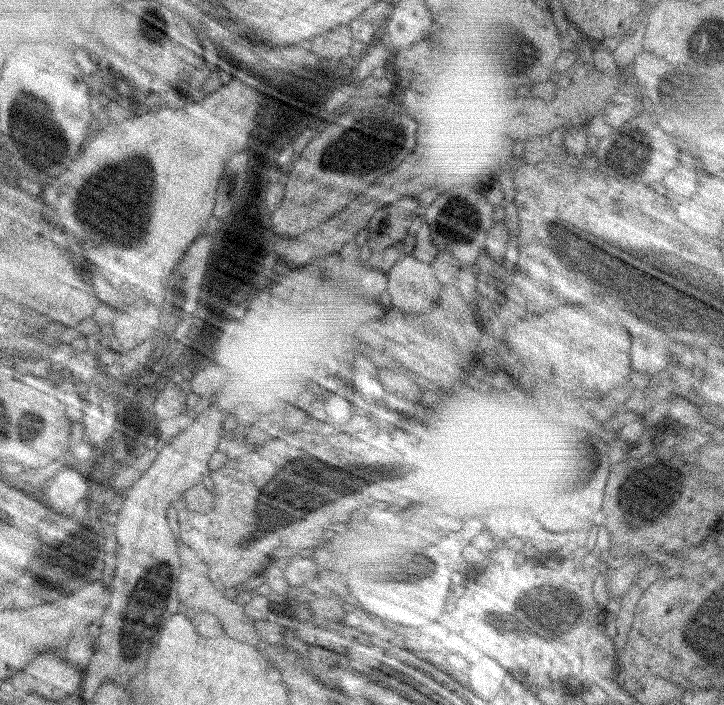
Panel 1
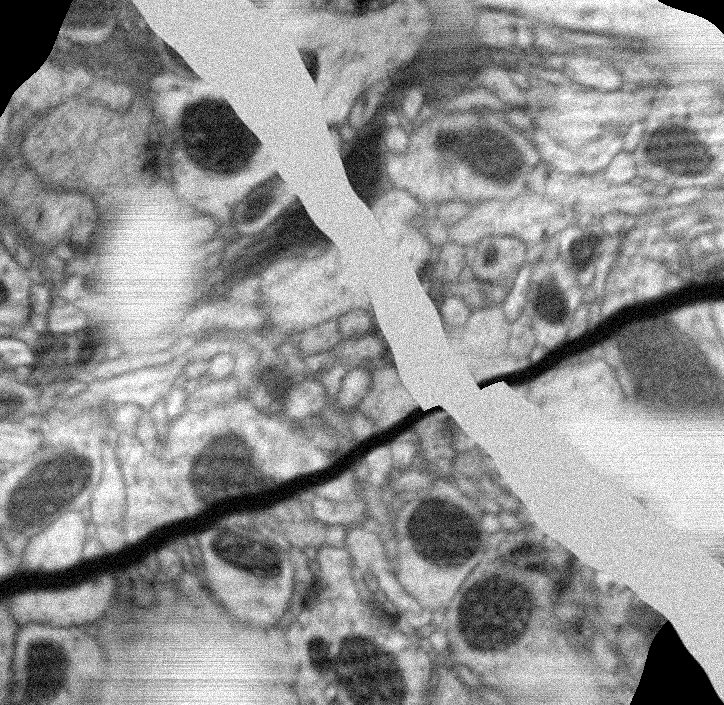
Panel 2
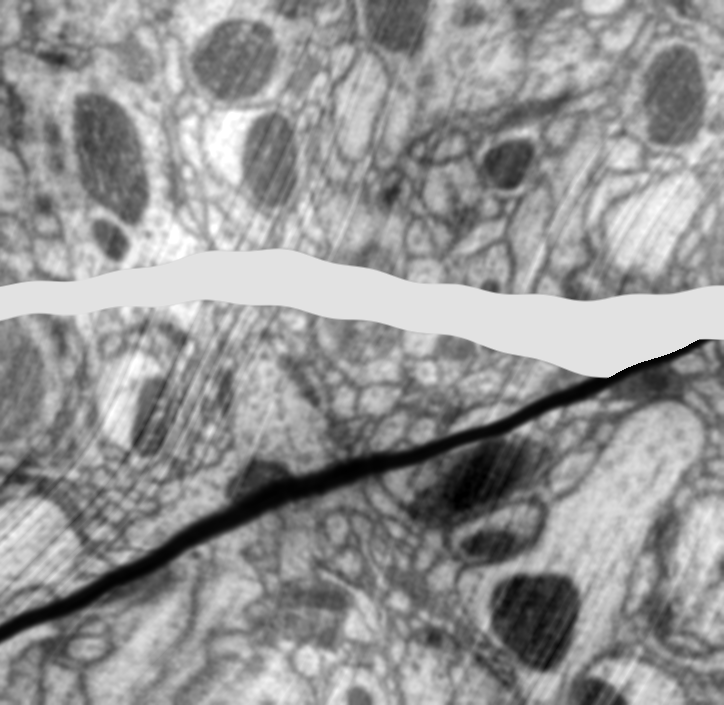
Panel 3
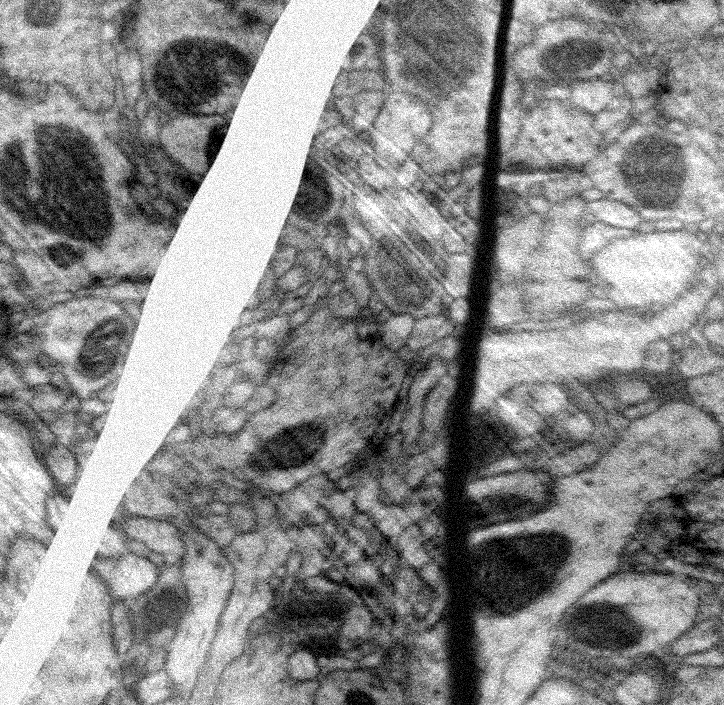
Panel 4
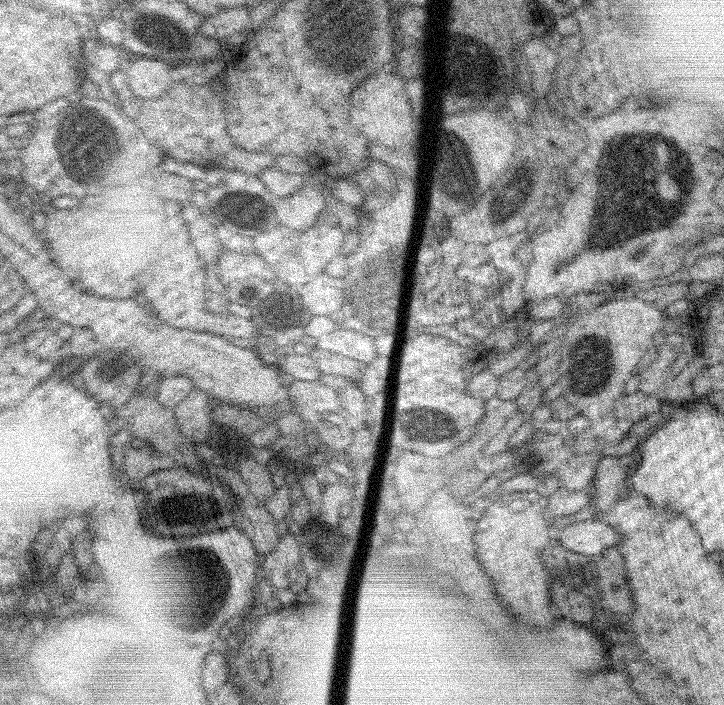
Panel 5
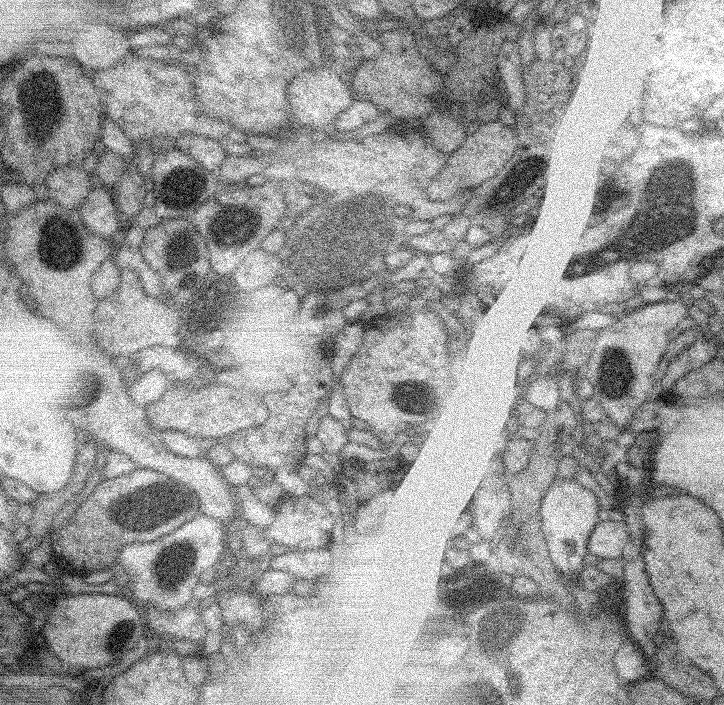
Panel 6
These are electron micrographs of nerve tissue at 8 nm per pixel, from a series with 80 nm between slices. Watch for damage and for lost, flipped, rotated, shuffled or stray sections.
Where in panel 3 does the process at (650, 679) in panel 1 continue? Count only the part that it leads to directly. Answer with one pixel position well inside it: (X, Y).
(8, 29)

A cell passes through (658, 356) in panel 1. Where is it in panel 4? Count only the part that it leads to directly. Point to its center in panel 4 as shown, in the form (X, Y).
(367, 103)

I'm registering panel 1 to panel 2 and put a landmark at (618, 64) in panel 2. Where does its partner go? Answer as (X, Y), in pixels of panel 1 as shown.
(420, 1)

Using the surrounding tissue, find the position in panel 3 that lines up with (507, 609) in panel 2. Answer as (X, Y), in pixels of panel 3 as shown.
(244, 48)

